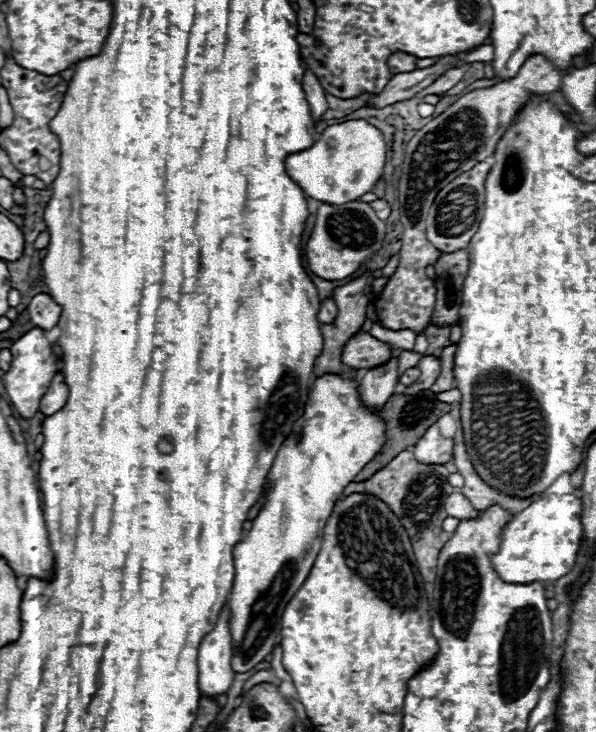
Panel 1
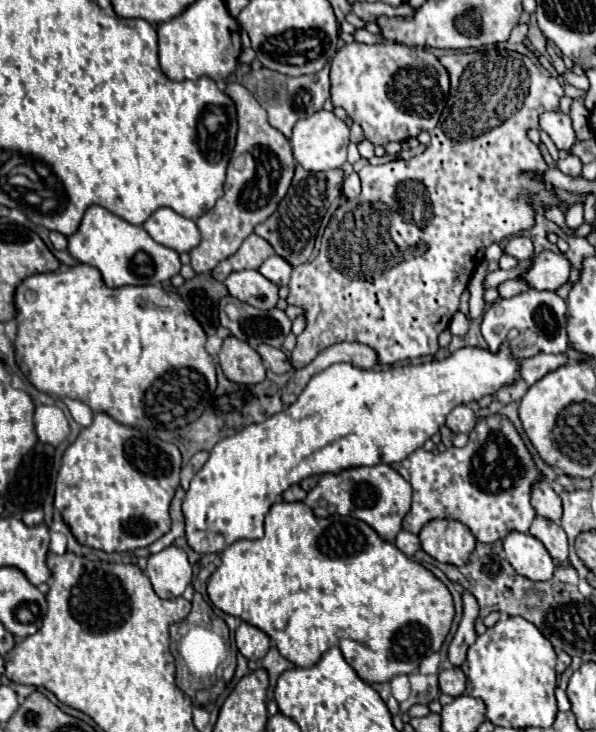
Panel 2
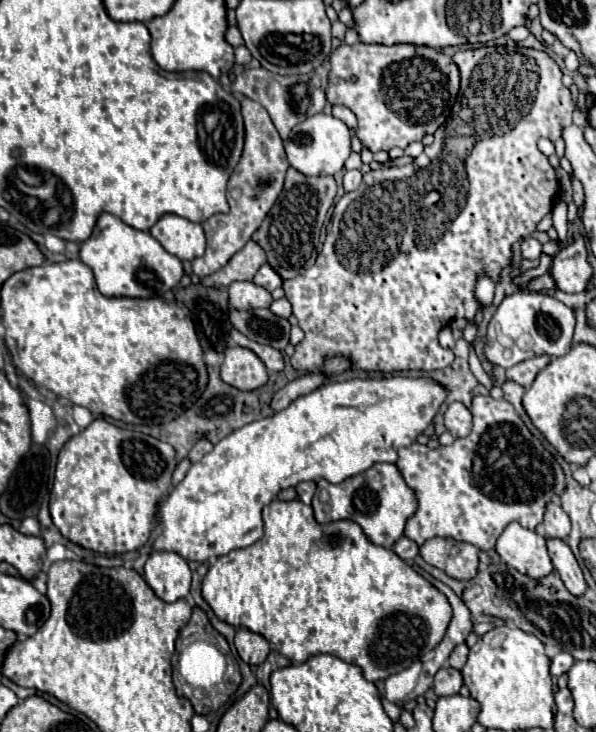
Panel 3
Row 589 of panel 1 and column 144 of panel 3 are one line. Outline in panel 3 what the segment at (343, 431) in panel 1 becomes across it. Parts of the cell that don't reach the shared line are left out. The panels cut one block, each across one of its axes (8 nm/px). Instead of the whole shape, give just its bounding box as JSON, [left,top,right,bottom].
[80,214,184,298]

